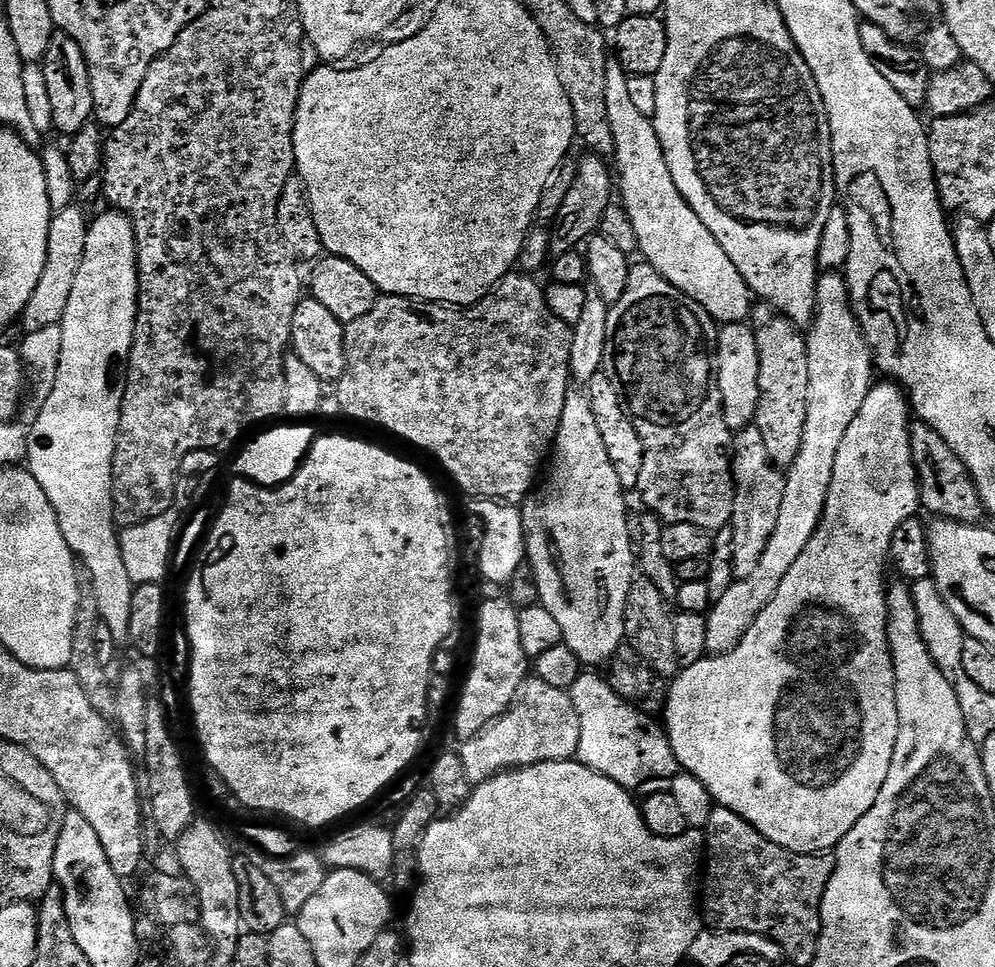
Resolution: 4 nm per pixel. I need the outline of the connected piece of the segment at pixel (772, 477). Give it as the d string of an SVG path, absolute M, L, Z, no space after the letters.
M749 426L735 433L732 446L732 481L736 487L736 497L730 527L734 550L732 565L738 580L746 578L753 570L758 570L758 562L762 562L766 542L770 542L770 534L774 534L774 525L778 522L782 507L784 478L785 473L772 464L770 455L766 452L762 430Z

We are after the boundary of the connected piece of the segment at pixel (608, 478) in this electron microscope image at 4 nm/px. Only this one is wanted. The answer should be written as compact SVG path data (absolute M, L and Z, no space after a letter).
M569 395L562 410L551 464L544 488L537 487L522 508L528 547L526 560L536 575L540 603L554 614L558 626L562 626L564 643L578 654L581 665L604 666L622 646L626 598L638 567L634 536L628 533L628 508L624 505L626 489L618 482L614 466L610 466L610 456L606 454L606 446L598 434L587 395Z

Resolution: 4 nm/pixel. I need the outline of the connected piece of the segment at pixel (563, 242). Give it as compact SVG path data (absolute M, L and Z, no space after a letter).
M584 154L584 157L576 160L576 166L577 174L573 185L570 190L566 190L566 198L552 223L552 241L548 251L553 257L579 249L599 229L602 214L606 214L606 210L614 202L614 176L605 157Z

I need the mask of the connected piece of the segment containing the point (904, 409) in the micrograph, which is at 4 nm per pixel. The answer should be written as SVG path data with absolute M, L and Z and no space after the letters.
M895 382L873 383L866 394L866 402L862 402L862 410L850 422L842 443L838 446L838 454L834 457L834 478L830 478L830 490L826 498L824 516L812 540L802 550L802 558L790 566L790 574L782 578L782 586L778 586L778 594L774 594L770 607L744 631L742 642L729 652L709 654L694 666L683 669L675 677L676 688L669 687L666 692L666 707L662 712L662 720L666 725L668 741L676 749L676 760L681 769L698 778L706 787L713 801L719 807L728 808L738 814L750 826L754 826L770 842L782 846L787 852L798 854L828 854L836 845L854 830L854 826L867 814L870 806L878 802L878 794L882 790L882 782L886 782L886 774L890 774L890 762L894 762L894 746L900 733L900 719L896 705L896 679L892 665L892 651L888 645L888 594L884 584L884 564L889 563L890 542L894 538L894 530L902 526L911 516L917 515L921 507L920 483L916 481L916 467L912 461L910 450L910 405L903 388Z

